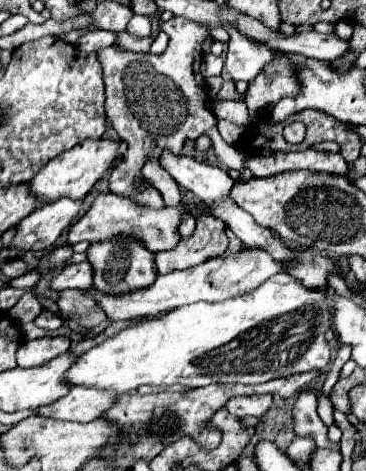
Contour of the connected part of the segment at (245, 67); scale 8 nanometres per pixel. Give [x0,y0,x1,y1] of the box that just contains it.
[223,20,273,82]

